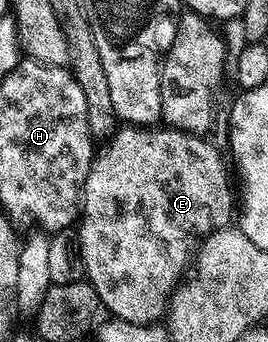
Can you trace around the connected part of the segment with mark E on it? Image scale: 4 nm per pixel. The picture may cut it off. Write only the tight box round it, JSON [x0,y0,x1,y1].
[75,126,233,325]

